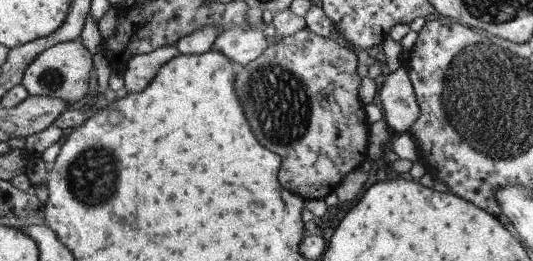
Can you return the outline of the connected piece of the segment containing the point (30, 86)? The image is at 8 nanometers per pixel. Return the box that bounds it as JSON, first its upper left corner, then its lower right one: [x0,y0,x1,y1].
[22,39,93,106]

